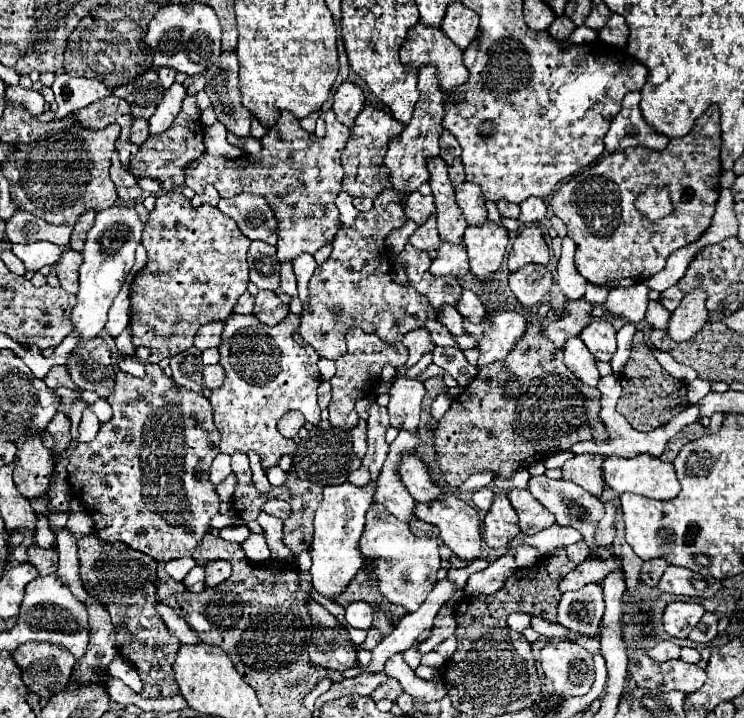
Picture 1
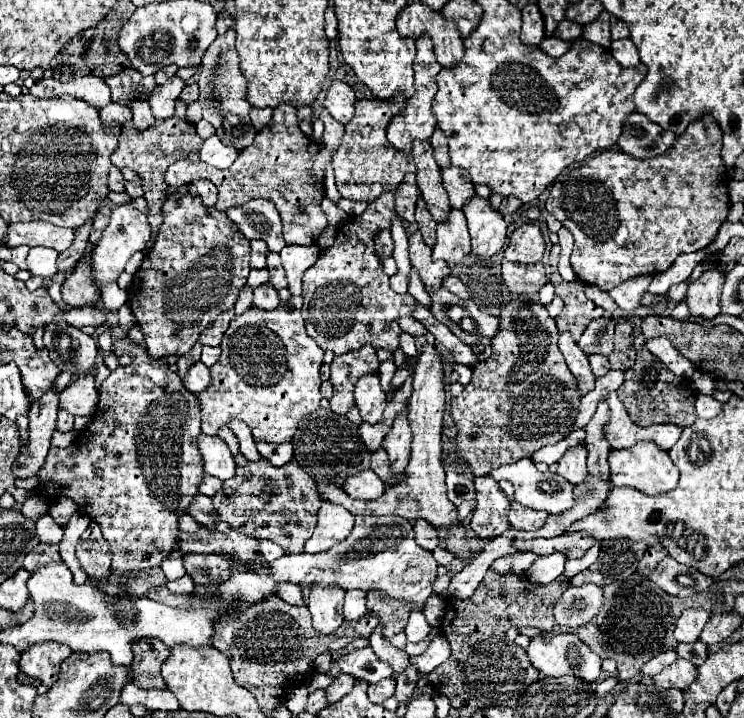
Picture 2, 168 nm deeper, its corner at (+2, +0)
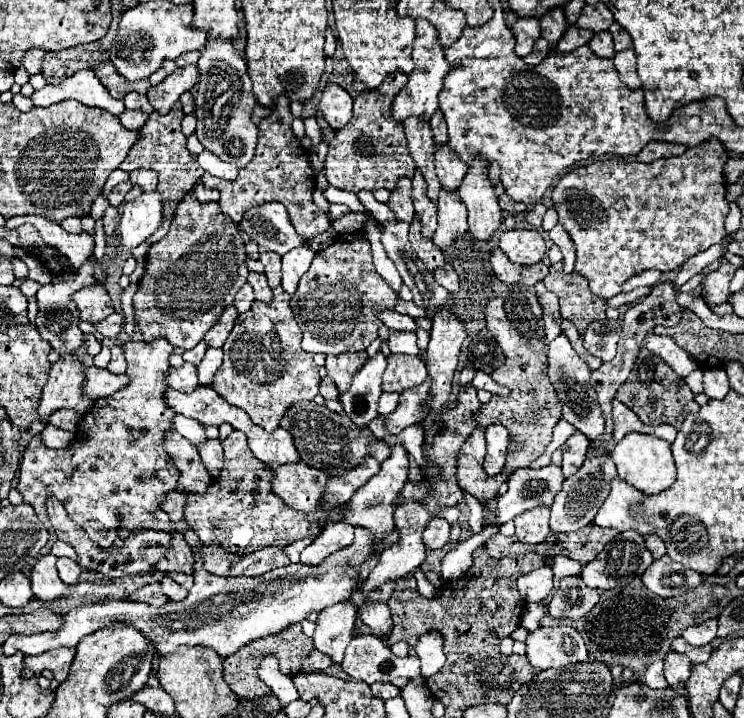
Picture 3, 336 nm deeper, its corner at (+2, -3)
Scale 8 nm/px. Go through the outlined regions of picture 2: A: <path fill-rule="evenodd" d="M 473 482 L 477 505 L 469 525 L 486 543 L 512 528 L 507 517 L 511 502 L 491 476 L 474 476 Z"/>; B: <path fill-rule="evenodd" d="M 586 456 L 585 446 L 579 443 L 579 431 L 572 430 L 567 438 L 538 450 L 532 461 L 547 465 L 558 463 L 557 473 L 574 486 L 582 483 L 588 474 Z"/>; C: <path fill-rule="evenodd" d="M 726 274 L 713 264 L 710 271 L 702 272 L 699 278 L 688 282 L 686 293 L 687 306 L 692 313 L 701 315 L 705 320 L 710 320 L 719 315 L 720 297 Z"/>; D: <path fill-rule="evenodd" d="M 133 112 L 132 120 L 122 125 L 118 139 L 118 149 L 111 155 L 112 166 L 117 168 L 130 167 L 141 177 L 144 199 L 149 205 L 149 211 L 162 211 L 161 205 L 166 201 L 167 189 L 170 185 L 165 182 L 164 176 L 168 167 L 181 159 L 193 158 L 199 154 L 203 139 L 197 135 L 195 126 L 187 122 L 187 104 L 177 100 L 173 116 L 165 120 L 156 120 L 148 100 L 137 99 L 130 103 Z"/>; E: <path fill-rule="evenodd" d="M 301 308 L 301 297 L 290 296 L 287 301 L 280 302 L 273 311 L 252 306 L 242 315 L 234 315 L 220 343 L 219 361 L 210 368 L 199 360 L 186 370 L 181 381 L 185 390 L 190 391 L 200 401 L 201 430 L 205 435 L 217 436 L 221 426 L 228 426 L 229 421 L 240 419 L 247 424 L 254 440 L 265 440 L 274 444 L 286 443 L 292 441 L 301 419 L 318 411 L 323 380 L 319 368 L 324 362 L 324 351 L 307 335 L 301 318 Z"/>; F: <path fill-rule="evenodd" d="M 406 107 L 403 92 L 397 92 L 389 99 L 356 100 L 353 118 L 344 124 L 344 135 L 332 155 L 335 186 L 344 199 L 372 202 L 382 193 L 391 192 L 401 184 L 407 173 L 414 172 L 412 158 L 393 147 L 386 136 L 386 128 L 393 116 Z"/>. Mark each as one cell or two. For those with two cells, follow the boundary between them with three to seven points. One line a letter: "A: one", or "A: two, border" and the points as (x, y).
A: one
B: two, border (578, 443), (571, 445), (561, 455), (558, 462)
C: one
D: two, border (132, 120), (132, 123), (138, 130), (146, 129), (156, 120)
E: two, border (210, 368), (209, 384), (195, 395)
F: one

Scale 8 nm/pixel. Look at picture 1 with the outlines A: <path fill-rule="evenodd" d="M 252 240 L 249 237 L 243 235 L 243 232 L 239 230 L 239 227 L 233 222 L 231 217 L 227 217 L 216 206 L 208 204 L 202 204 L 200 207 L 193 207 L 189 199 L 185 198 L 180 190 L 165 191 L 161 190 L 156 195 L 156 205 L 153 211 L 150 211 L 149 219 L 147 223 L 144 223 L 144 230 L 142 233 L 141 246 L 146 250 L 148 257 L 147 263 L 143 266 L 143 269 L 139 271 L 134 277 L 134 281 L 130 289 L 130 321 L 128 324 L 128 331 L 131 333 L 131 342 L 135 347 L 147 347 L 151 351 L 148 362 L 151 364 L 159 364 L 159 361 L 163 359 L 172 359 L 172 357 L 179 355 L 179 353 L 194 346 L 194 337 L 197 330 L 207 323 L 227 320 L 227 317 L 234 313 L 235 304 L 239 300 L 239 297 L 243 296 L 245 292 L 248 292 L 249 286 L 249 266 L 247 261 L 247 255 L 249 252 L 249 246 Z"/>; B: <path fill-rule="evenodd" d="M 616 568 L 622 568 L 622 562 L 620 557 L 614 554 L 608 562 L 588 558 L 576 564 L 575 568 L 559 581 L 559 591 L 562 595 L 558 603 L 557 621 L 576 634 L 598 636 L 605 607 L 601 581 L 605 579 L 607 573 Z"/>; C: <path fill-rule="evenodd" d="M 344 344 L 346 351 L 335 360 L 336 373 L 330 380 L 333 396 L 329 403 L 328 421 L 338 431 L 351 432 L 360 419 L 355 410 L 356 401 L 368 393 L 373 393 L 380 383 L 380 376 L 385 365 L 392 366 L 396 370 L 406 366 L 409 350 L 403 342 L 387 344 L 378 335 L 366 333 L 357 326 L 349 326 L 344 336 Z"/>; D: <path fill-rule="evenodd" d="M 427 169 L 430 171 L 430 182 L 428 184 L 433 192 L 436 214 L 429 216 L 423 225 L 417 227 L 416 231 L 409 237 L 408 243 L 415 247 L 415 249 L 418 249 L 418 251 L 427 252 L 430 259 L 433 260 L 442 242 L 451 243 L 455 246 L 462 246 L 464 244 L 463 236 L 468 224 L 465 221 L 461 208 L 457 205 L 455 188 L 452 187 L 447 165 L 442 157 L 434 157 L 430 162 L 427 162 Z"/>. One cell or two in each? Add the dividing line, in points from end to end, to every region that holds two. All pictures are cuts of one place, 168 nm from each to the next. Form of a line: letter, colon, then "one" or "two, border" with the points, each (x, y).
A: one
B: two, border (600, 584), (587, 583), (576, 589), (561, 593)
C: one
D: two, border (436, 214), (437, 231), (442, 241)

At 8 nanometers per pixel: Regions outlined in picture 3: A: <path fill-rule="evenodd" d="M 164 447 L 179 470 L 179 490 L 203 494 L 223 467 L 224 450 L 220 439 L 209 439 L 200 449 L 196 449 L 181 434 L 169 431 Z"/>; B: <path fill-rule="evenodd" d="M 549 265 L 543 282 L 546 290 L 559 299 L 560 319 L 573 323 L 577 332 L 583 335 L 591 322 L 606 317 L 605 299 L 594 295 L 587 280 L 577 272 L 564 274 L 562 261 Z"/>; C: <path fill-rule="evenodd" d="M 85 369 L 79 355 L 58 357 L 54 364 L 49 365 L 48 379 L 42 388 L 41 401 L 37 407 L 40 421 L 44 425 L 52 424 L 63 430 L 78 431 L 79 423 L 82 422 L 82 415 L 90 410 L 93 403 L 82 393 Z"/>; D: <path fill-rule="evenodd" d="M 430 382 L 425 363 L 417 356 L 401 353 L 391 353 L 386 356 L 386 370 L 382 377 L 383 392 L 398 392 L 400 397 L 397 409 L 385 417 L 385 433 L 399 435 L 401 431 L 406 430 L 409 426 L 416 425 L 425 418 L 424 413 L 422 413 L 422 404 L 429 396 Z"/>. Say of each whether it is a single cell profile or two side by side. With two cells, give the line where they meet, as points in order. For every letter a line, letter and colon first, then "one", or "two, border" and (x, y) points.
A: two, border (198, 449), (199, 457), (212, 478)
B: one
C: two, border (82, 414), (71, 408), (57, 409), (48, 418), (48, 423)
D: two, border (427, 379), (413, 385), (399, 392)

